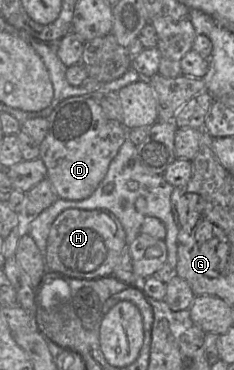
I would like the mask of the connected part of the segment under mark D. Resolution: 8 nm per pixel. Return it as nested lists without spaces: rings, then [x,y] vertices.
[[[70,97],[61,101],[47,117],[48,130],[39,144],[41,159],[47,169],[46,179],[59,198],[65,200],[83,200],[90,197],[104,179],[111,161],[127,140],[127,128],[121,122],[109,120],[102,107],[91,97]]]

